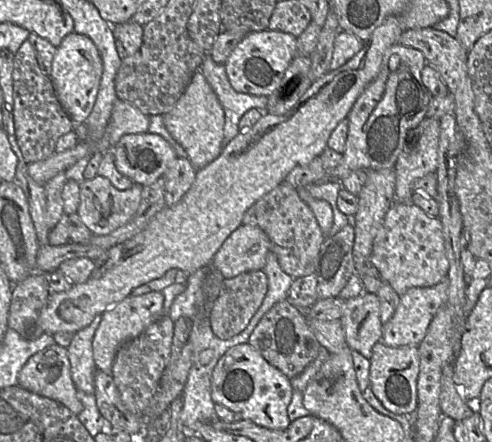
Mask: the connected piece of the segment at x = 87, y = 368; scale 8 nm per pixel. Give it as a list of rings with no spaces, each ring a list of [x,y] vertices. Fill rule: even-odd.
[[[102,314],[96,315],[93,321],[77,331],[67,346],[71,377],[79,394],[95,395],[95,374],[98,368],[93,358],[92,341],[102,320]]]

